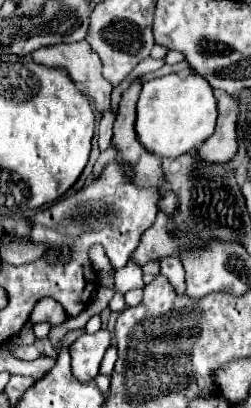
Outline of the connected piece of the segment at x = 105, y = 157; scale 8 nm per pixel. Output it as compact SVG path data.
M113 144L109 148L100 154L98 162L95 164L92 177L93 179L98 177L103 171L104 167L111 162L116 161L117 153Z

